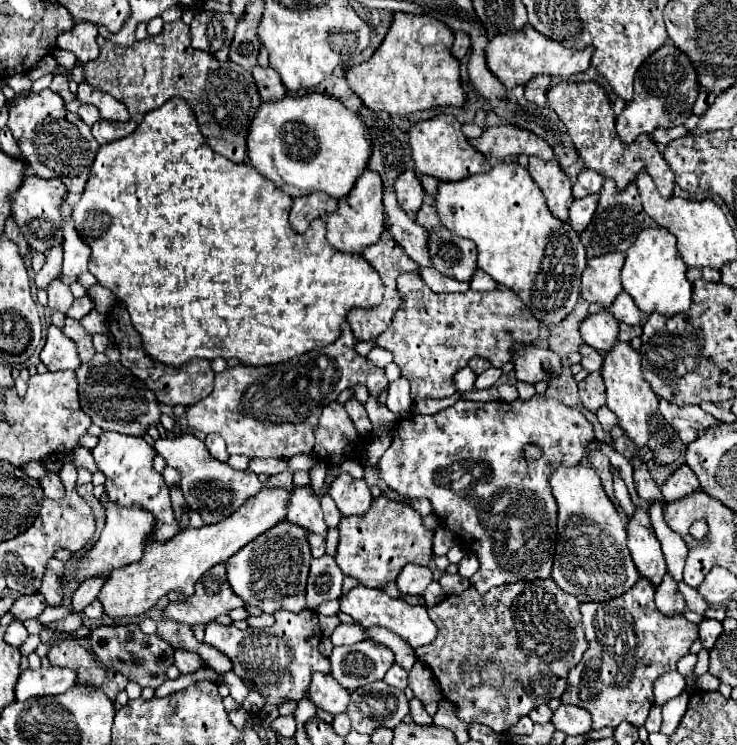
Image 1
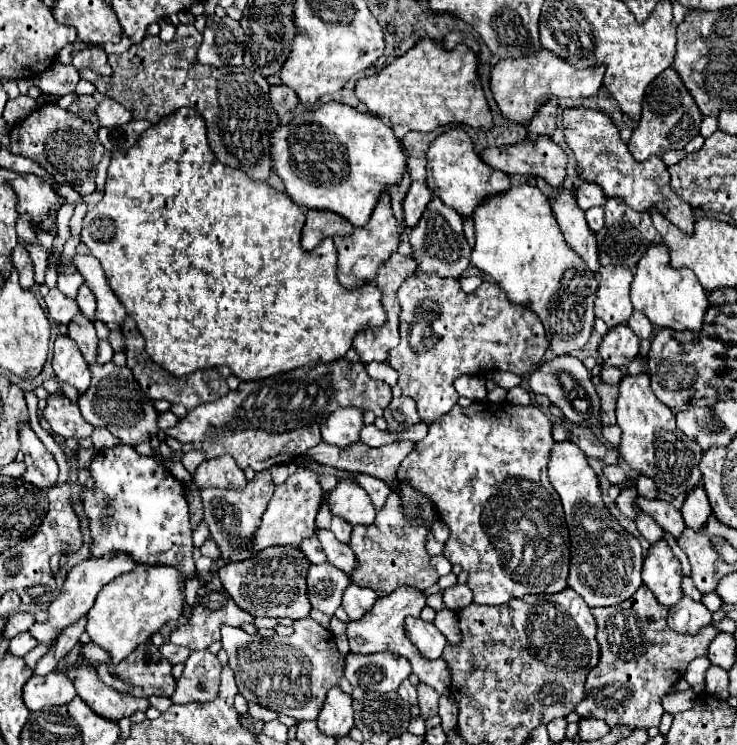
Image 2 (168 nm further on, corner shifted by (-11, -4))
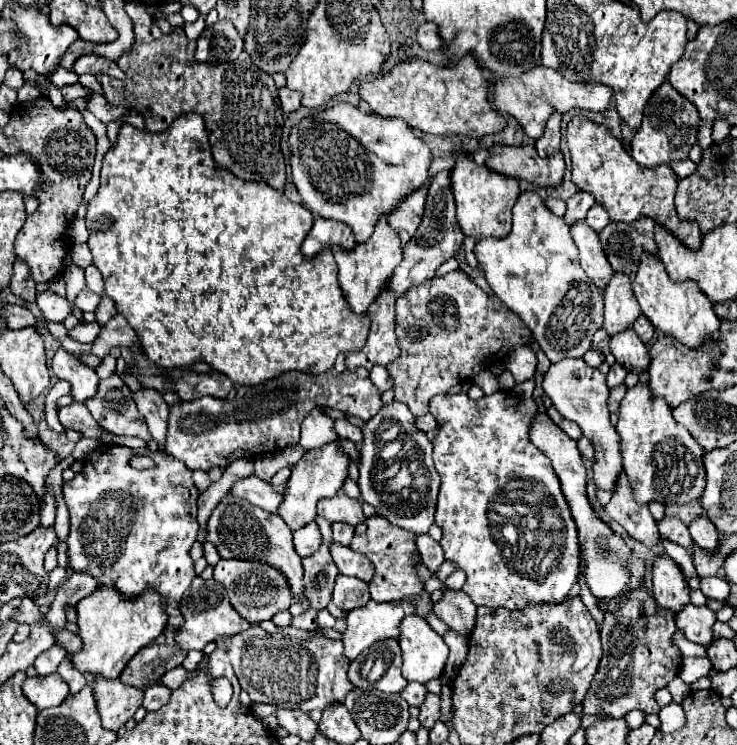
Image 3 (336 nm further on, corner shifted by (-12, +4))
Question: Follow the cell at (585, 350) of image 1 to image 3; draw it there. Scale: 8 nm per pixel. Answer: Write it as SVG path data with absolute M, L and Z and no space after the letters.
M614 363L610 367L610 373L608 373L608 387L616 387L620 383L624 383L624 377L626 377L626 369L618 363Z

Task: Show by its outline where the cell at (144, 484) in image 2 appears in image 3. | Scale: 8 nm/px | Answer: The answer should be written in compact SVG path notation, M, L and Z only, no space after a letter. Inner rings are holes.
M100 445L84 459L84 469L76 473L72 487L68 481L66 489L62 489L64 503L70 511L70 535L66 539L68 567L76 573L90 573L100 585L112 587L124 597L138 597L146 589L156 591L162 597L162 605L168 615L166 629L178 629L184 623L178 609L180 597L196 577L194 561L190 559L188 551L196 541L200 527L196 521L198 495L200 493L192 483L192 471L174 457L168 457L160 451L152 453L146 447L128 449L118 445ZM134 455L150 457L156 467L134 469L130 465L130 459Z

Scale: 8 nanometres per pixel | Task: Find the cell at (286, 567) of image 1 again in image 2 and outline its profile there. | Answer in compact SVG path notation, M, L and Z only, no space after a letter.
M279 545L271 549L263 549L257 557L247 561L227 563L219 571L219 579L227 593L237 601L243 611L251 615L267 615L267 617L289 617L289 619L305 619L311 613L311 603L307 599L307 569L311 567L309 559L295 545Z

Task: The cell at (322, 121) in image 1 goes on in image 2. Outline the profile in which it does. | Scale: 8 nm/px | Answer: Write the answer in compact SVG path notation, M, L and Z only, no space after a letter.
M337 101L303 113L301 121L279 123L271 133L271 161L287 195L297 205L335 211L355 227L369 221L379 195L387 185L401 181L407 165L401 141L389 123Z

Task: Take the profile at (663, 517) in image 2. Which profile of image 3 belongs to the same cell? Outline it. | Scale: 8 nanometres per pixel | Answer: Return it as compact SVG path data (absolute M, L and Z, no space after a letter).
M664 517L658 523L658 529L660 529L660 537L662 539L668 539L672 543L678 543L678 545L682 545L688 551L694 547L692 545L694 541L692 541L692 537L688 533L688 527L680 519L676 519L676 517Z

